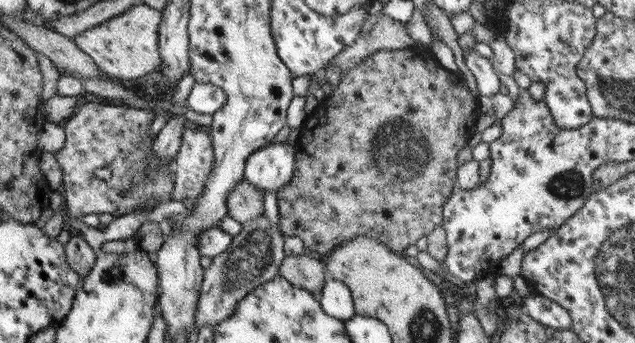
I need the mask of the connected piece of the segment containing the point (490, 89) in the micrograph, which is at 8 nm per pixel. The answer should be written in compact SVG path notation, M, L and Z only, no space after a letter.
M474 48L463 55L463 61L474 76L478 96L494 96L500 90L500 82L494 73L494 69L488 59L482 58Z

